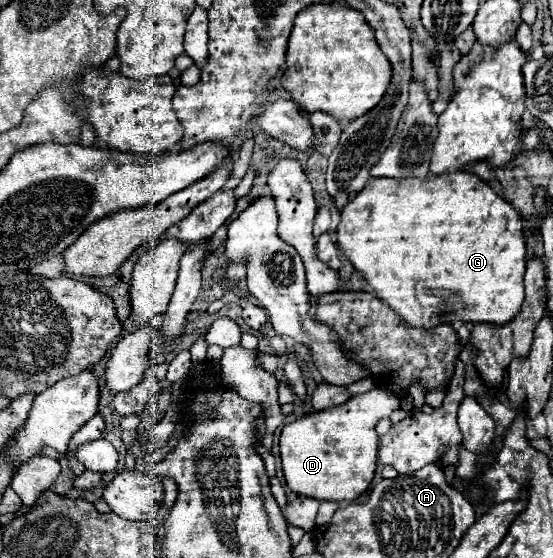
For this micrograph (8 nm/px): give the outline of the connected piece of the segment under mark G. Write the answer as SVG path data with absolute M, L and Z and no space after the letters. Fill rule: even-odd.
M446 172L428 180L370 178L366 188L356 192L356 196L350 196L348 204L340 210L336 244L352 266L364 276L374 294L414 328L430 330L438 324L454 320L506 324L520 312L526 270L522 216L476 174ZM424 288L450 289L466 300L468 308L454 312L454 302L436 296L432 296L434 304L424 308L418 304L418 294Z

